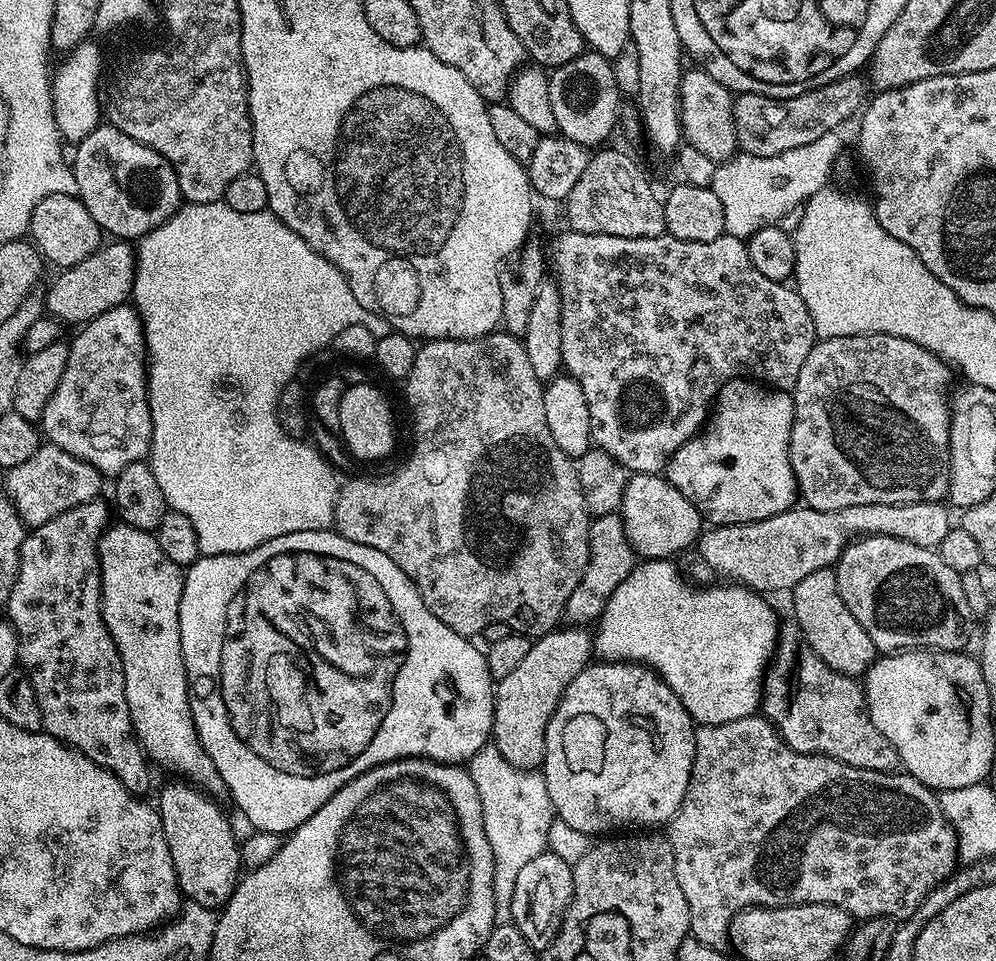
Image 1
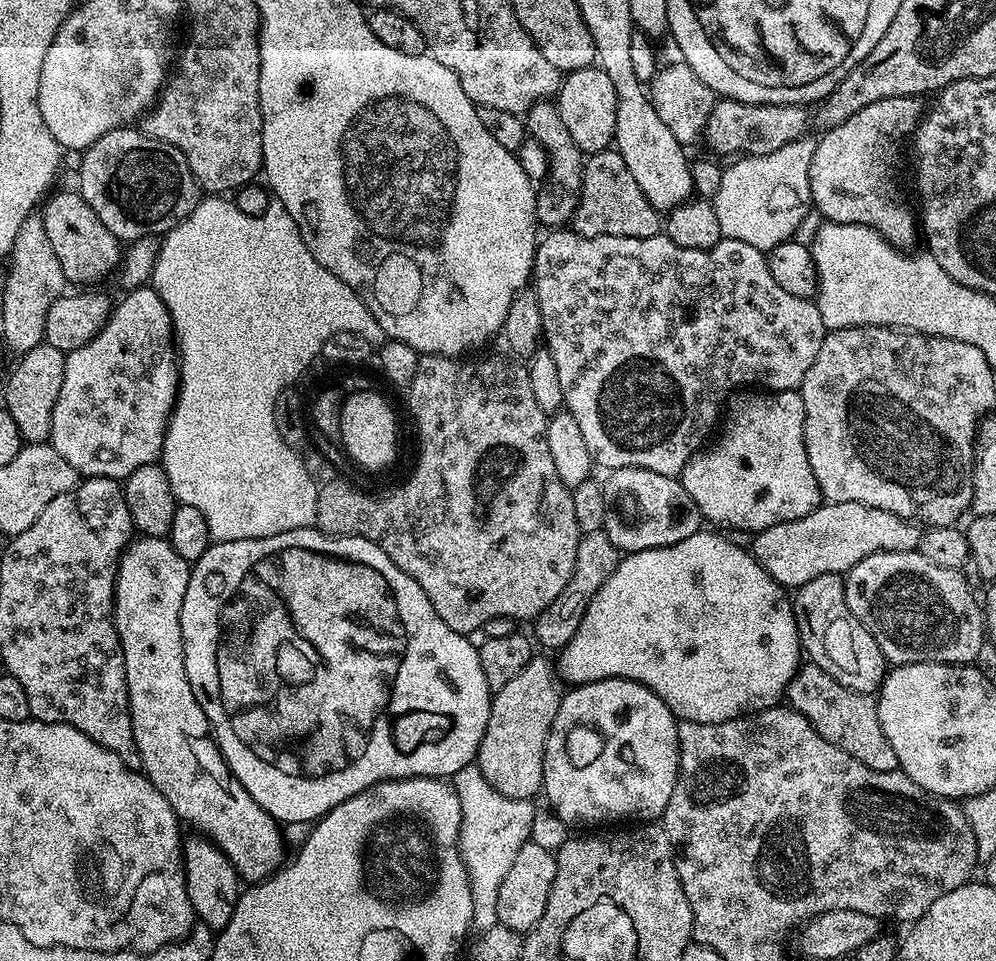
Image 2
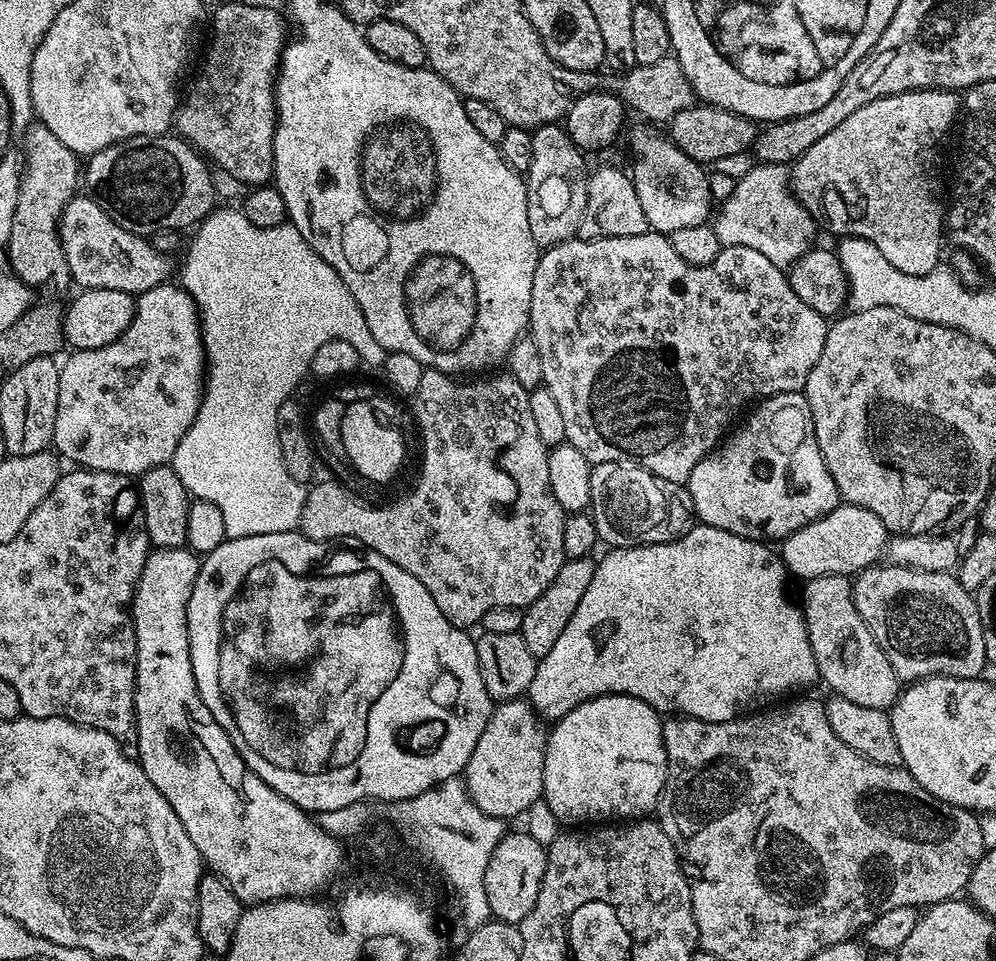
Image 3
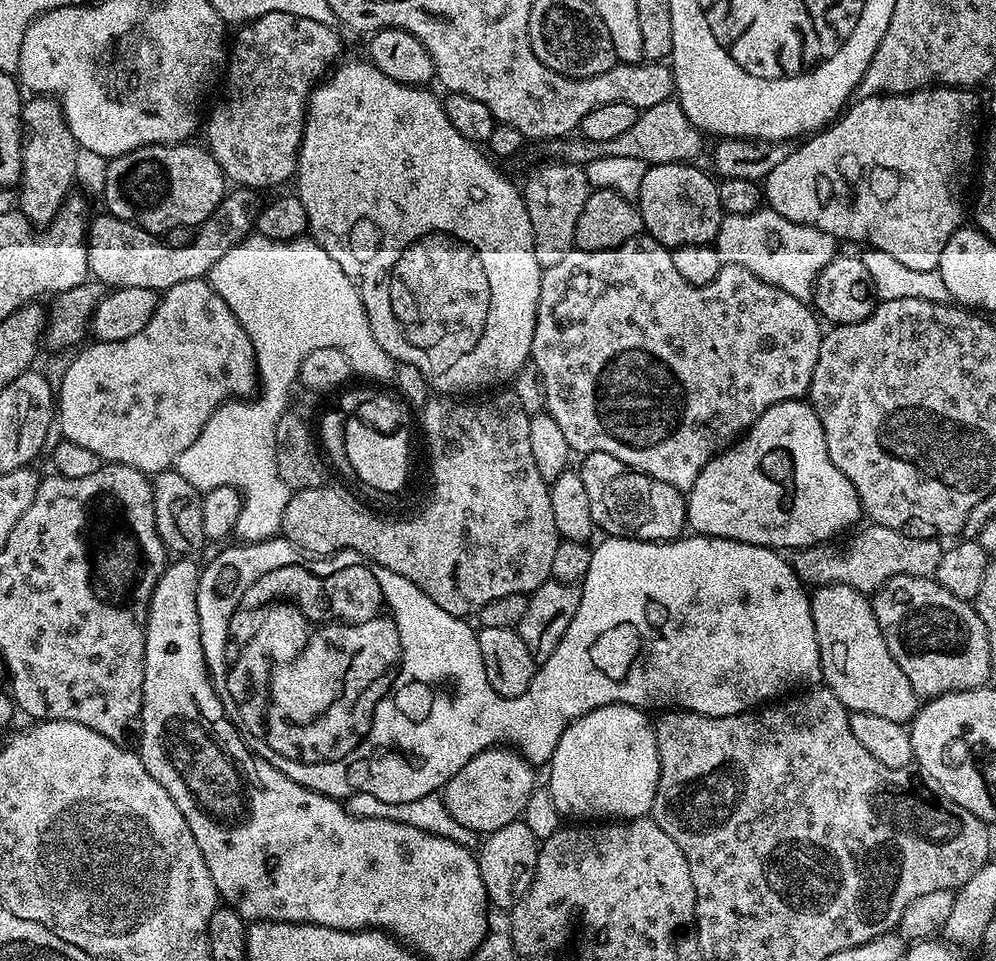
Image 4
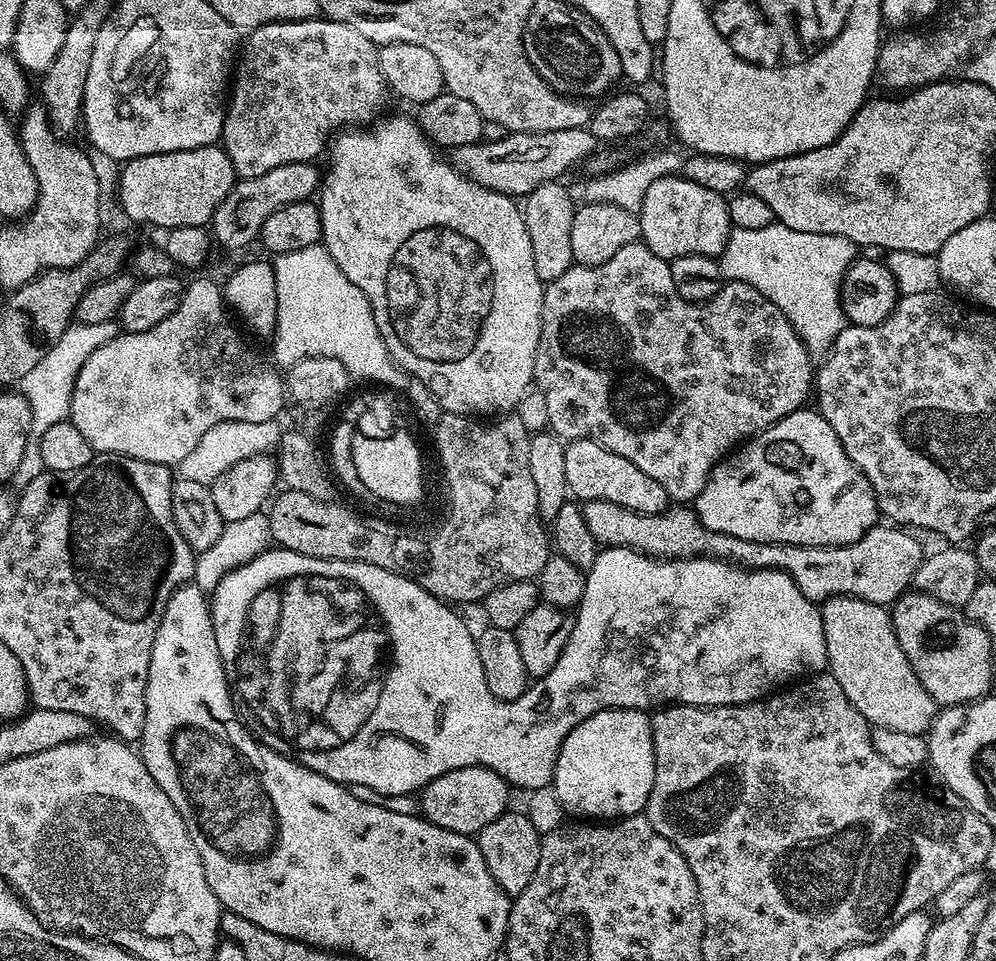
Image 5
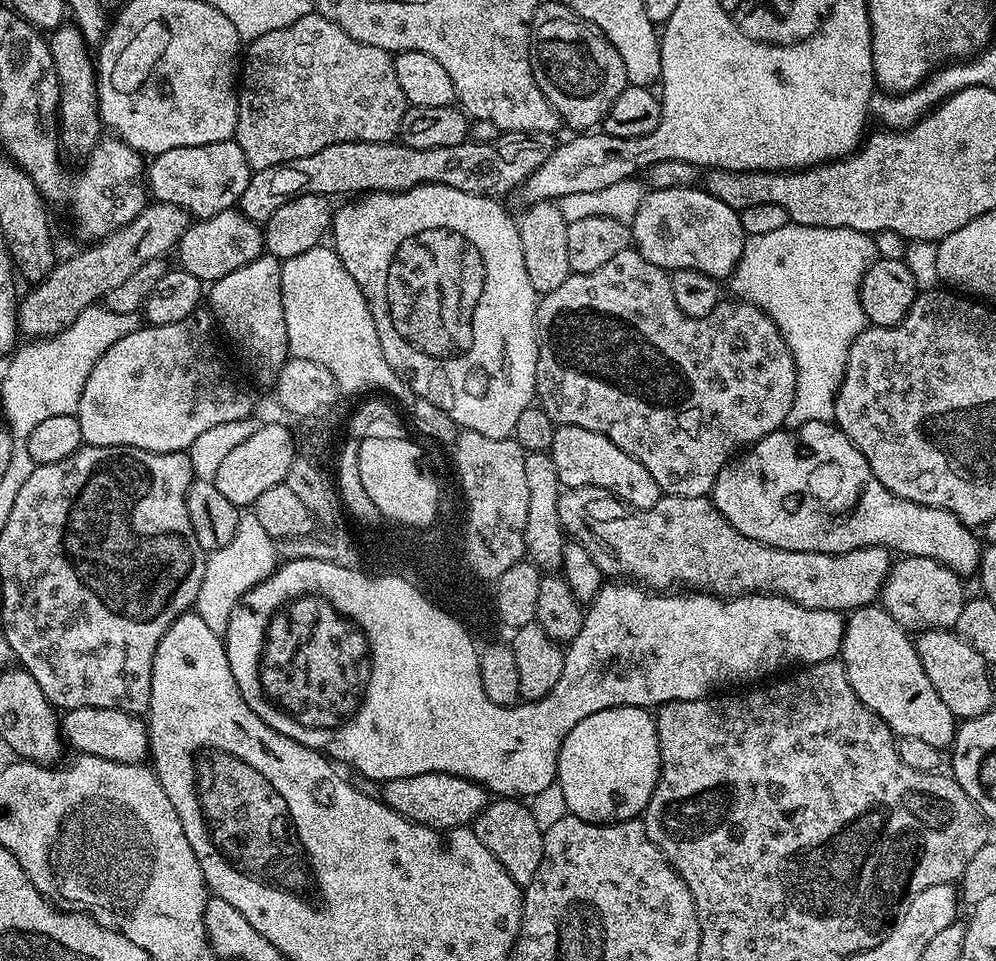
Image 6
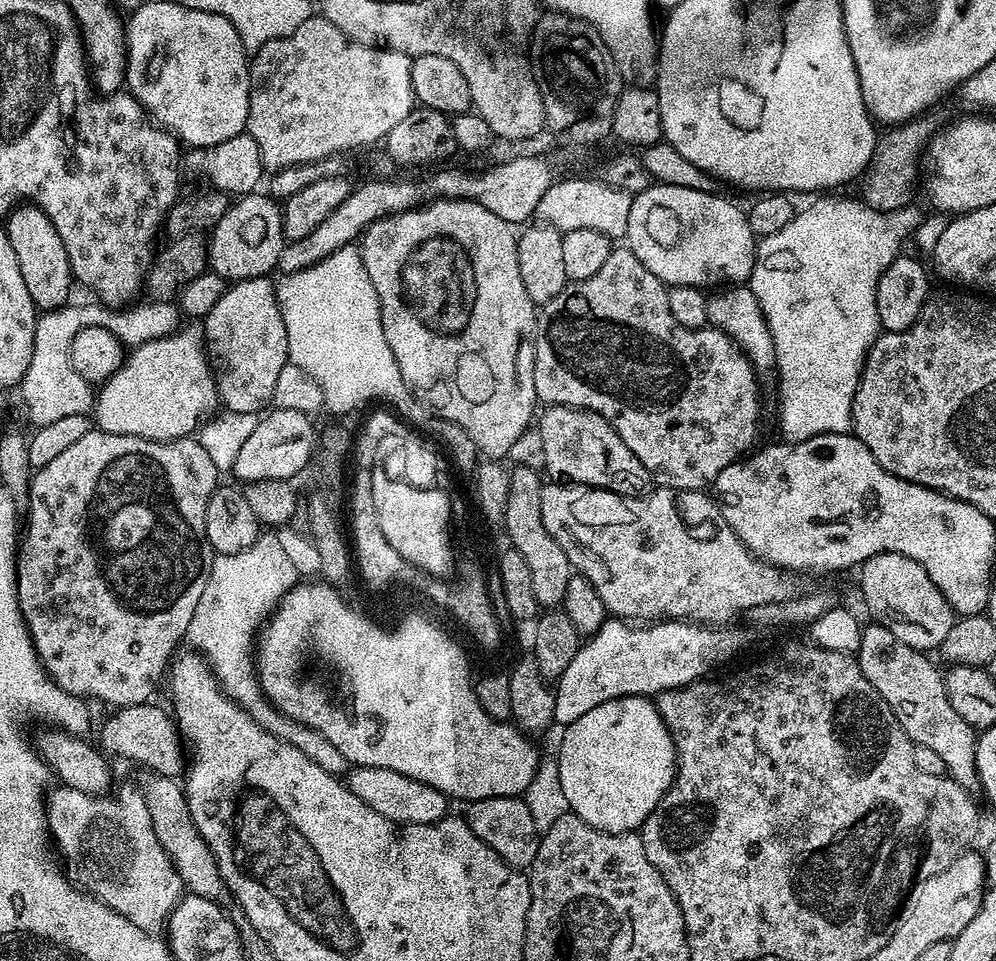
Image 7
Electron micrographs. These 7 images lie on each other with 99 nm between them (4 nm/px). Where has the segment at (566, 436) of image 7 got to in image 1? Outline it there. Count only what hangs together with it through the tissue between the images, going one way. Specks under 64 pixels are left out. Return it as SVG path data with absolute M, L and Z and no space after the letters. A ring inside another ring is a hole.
M637 472L629 475L628 485L620 499L618 509L620 521L624 523L628 541L635 548L637 557L649 560L676 558L683 548L697 543L702 535L702 517L690 498L682 494L663 475Z

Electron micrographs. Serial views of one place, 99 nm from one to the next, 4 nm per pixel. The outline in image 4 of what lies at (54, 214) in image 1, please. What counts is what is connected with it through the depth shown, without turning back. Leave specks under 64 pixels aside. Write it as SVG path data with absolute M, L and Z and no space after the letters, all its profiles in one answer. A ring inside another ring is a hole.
M233 187L214 214L193 231L192 240L186 242L186 246L170 246L167 239L138 227L131 220L101 214L88 226L88 271L91 279L99 280L109 289L142 286L161 294L170 286L178 286L178 282L205 279L214 262L218 262L226 250L247 240L255 229L262 207L260 196L257 189Z

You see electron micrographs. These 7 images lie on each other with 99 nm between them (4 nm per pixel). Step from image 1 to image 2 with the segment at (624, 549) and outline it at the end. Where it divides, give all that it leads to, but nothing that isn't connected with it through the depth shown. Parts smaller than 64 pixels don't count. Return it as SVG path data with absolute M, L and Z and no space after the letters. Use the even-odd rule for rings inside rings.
M604 531L586 532L581 535L578 542L578 558L574 558L574 574L570 582L566 582L562 594L558 594L558 598L554 598L554 602L550 602L550 606L546 606L546 610L542 610L542 614L538 614L534 621L536 627L534 640L539 647L541 644L544 648L559 650L568 645L570 638L574 638L578 626L582 626L586 606L590 606L594 594L602 586L602 582L610 578L610 574L621 559L620 549L614 546L614 542L610 542L610 538Z

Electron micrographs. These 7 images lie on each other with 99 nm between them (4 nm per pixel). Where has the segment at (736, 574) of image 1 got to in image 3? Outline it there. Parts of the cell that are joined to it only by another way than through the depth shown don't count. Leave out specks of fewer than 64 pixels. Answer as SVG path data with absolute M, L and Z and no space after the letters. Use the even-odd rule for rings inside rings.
M841 502L837 508L830 510L830 514L785 536L779 545L778 555L789 573L793 577L801 576L804 582L819 576L852 578L856 573L873 567L885 555L889 539L888 527L878 514L857 504Z

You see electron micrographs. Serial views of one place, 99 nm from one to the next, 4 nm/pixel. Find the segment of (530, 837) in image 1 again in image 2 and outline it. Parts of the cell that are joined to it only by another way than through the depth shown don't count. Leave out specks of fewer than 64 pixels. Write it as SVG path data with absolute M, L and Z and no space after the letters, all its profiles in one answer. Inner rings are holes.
M480 768L472 772L472 776L476 776L476 780L472 780L472 868L466 868L466 874L472 872L468 880L480 876L480 892L472 895L474 914L471 927L473 933L479 934L497 927L498 890L506 870L510 870L510 862L514 862L514 854L529 843L537 805L531 799L506 798L506 794L498 794L498 790L486 782Z

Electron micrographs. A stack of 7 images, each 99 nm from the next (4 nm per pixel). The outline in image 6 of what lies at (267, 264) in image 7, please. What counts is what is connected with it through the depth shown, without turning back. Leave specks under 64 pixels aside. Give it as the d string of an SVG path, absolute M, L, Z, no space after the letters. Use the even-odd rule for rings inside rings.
M227 208L224 212L214 214L208 220L197 219L189 223L176 245L175 255L180 255L179 267L194 274L201 282L213 282L225 278L226 274L254 262L265 251L264 234L261 225L246 218L236 208Z

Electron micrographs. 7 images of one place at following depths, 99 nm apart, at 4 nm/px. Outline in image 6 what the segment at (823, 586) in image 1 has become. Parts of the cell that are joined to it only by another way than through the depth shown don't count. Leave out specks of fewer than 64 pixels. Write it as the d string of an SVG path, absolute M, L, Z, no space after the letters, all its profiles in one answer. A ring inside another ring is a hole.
M883 606L857 608L847 613L839 659L846 670L846 678L850 678L850 686L854 686L854 694L858 694L864 705L874 714L878 714L897 737L922 738L922 742L930 742L930 746L941 750L951 745L956 736L958 718L949 710L946 702L938 698L934 682L926 678L926 670L922 670L913 637L900 624L896 624L894 618L890 618Z

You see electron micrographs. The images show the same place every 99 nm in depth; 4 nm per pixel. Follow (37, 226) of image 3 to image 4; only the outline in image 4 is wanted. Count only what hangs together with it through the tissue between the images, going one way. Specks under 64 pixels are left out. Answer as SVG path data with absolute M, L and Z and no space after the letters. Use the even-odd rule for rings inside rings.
M32 94L23 101L20 122L22 174L18 185L18 210L28 219L29 224L43 226L56 217L60 207L73 191L72 179L76 176L76 159L82 156L82 152L74 134L70 134L70 126L66 122L64 111L60 109L59 100L47 94Z

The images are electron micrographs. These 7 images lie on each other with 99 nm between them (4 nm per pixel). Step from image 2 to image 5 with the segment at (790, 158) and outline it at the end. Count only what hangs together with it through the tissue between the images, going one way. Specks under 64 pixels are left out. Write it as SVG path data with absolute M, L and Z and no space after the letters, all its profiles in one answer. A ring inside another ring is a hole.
M774 222L762 230L733 228L724 252L718 259L725 281L741 280L754 286L758 294L766 294L766 298L770 298L770 302L774 302L774 306L786 314L790 326L794 326L809 352L824 354L831 348L834 338L838 338L838 334L846 327L844 311L840 305L840 287L846 270L857 256L857 245L849 242L845 236L806 234L802 230L790 230L786 225Z

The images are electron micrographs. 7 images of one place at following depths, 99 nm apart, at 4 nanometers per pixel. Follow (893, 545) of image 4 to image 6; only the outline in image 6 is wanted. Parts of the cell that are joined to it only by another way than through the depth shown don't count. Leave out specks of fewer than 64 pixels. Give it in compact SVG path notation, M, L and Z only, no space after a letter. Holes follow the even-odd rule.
M570 488L561 491L558 518L565 533L575 543L586 546L594 562L608 578L627 578L648 590L699 590L714 596L731 598L749 594L785 596L814 610L830 610L847 614L857 608L877 603L880 591L894 563L894 556L887 548L870 546L842 554L803 552L772 548L757 540L746 538L717 509L708 496L682 498L661 495L653 508L635 508L601 488Z

